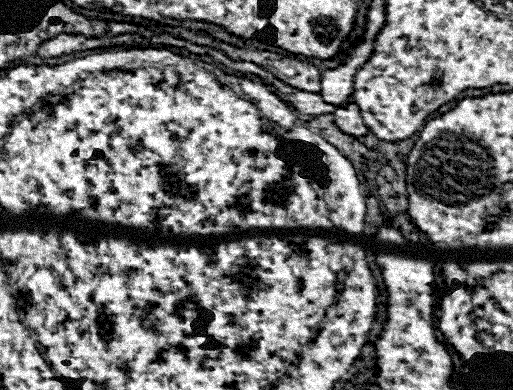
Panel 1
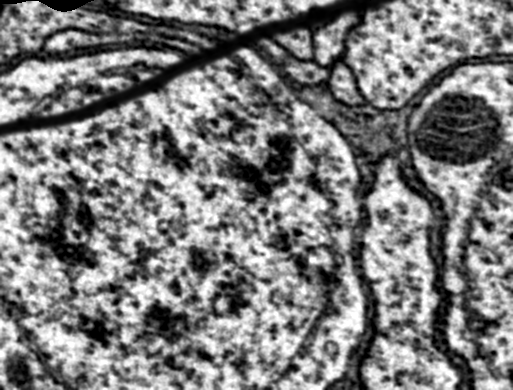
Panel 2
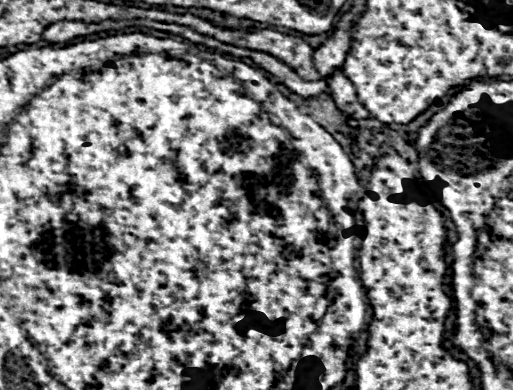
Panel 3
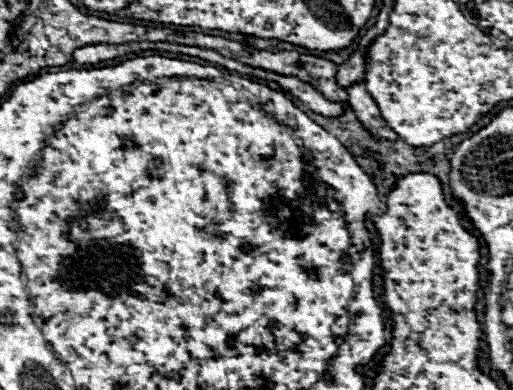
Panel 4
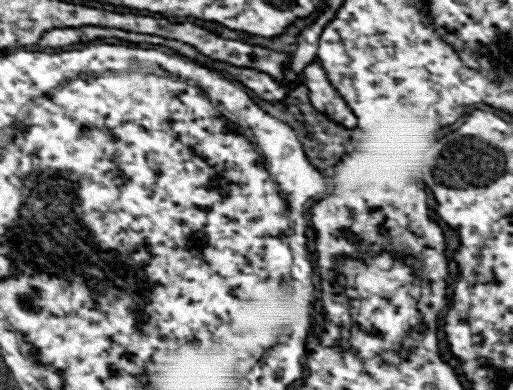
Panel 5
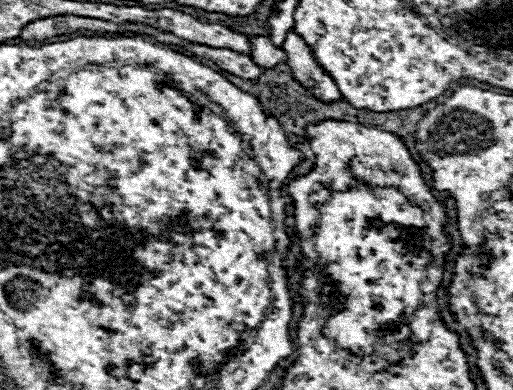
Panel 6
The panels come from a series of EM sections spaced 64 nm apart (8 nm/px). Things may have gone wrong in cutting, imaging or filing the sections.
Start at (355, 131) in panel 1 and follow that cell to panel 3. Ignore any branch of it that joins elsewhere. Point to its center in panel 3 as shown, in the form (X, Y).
(342, 90)

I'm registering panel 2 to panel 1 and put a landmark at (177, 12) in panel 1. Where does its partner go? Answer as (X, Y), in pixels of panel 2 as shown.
(184, 14)

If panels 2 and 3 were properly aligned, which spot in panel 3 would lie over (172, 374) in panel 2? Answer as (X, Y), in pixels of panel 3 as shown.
(174, 380)

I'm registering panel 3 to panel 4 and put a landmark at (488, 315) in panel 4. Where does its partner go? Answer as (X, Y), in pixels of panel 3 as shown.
(462, 292)

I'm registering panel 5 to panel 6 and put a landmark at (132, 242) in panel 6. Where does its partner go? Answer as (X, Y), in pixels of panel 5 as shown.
(143, 255)

